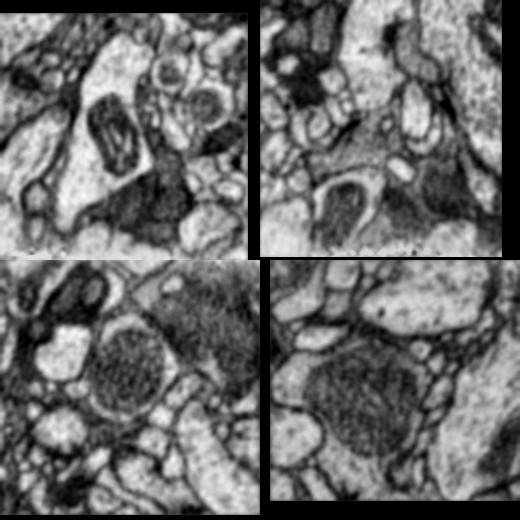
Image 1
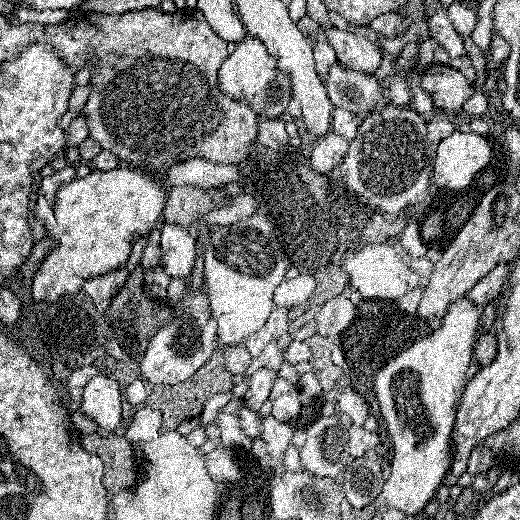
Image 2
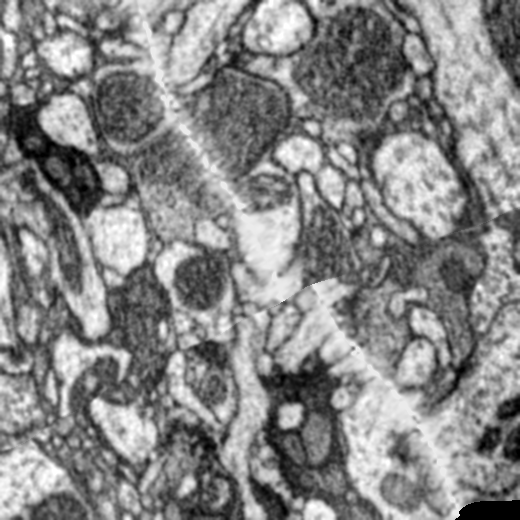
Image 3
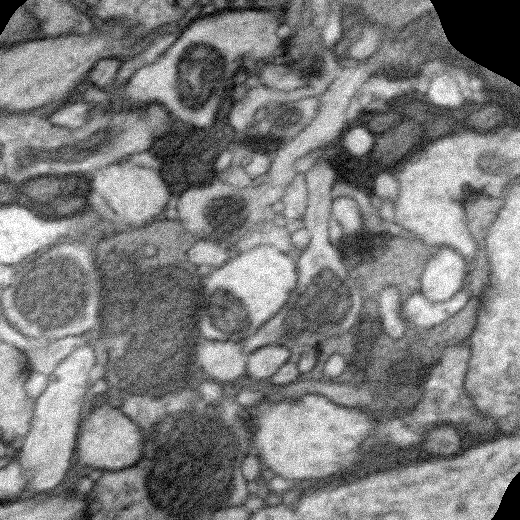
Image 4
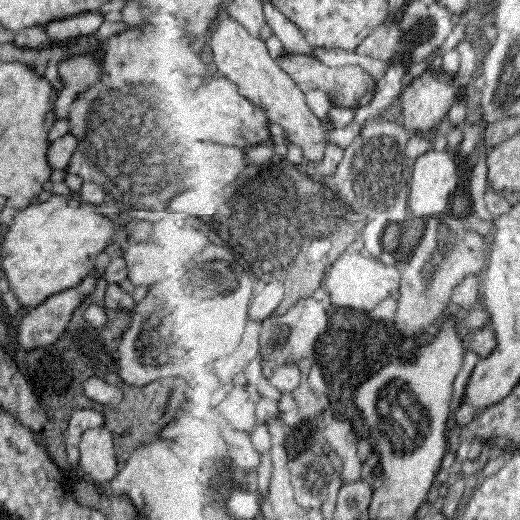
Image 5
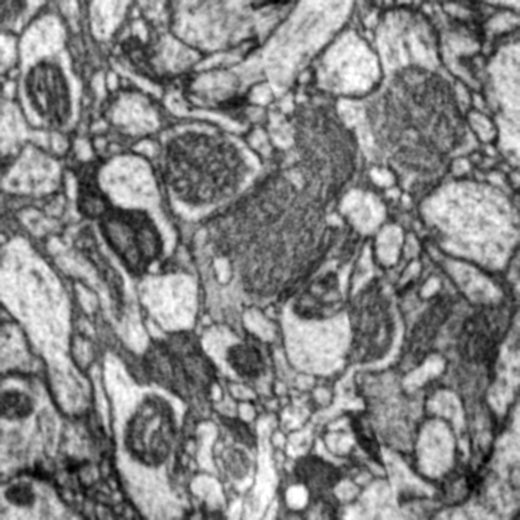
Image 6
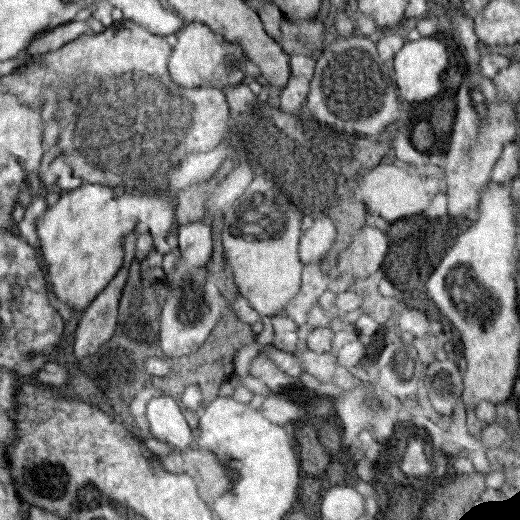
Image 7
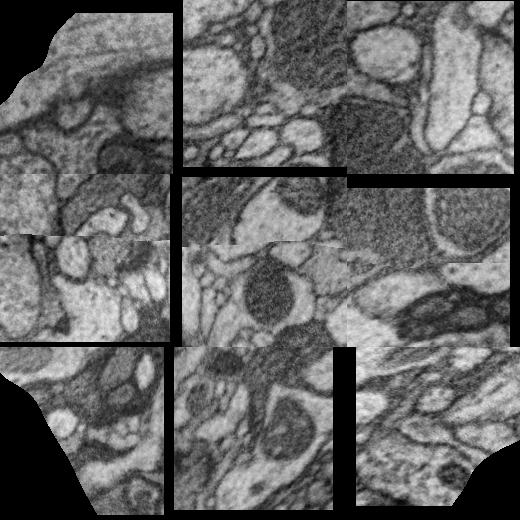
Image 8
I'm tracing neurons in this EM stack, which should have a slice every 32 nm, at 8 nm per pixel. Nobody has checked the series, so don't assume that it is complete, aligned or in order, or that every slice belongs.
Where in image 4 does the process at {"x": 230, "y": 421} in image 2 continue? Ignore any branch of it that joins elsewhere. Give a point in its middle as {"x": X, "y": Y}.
{"x": 346, "y": 211}

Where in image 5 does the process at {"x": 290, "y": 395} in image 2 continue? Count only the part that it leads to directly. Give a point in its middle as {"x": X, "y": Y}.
{"x": 261, "y": 439}

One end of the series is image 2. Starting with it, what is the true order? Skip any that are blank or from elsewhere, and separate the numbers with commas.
2, 7, 1, 5, 6, 4, 3, 8

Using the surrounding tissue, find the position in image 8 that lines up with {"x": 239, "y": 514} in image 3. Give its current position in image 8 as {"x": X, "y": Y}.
{"x": 109, "y": 487}

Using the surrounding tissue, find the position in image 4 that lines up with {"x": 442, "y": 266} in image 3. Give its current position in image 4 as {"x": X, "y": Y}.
{"x": 387, "y": 370}

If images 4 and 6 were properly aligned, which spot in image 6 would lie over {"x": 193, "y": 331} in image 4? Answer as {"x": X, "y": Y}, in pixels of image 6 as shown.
{"x": 327, "y": 252}

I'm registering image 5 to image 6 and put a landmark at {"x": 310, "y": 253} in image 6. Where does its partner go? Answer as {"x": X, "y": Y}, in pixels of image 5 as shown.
{"x": 237, "y": 240}

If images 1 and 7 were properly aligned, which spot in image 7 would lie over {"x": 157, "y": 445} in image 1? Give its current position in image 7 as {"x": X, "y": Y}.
{"x": 294, "y": 36}

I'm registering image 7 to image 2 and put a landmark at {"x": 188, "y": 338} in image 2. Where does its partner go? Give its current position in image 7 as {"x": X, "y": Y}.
{"x": 192, "y": 302}

